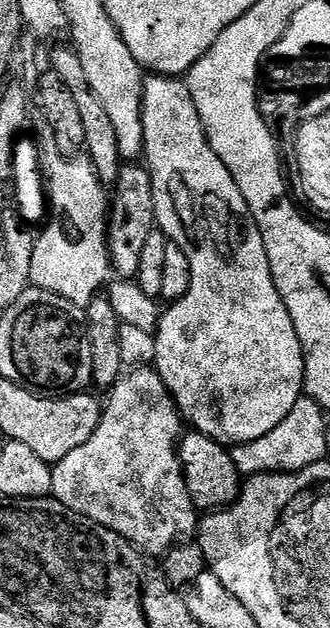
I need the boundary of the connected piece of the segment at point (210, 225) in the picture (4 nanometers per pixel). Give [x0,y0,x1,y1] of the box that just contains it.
[142,74,306,446]

